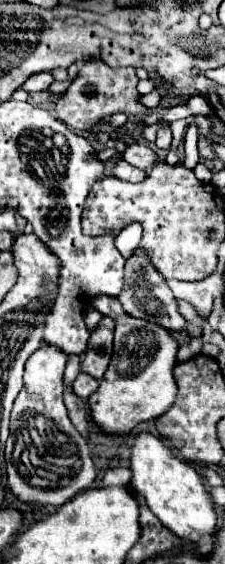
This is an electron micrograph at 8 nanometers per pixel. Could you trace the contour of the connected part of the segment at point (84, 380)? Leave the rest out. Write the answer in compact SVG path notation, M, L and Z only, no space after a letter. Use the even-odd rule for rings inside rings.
M80 373L72 385L74 393L80 397L80 399L88 399L96 389L98 389L98 381L94 377L88 377L86 373Z

